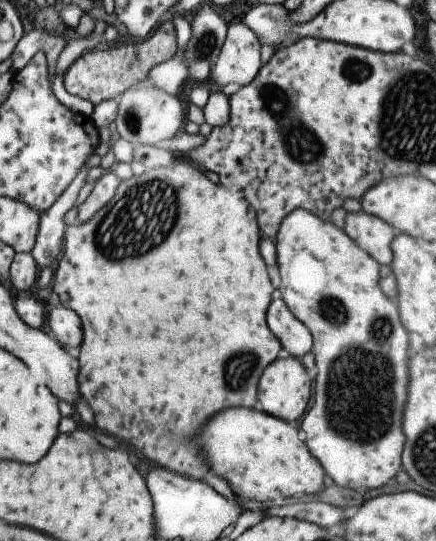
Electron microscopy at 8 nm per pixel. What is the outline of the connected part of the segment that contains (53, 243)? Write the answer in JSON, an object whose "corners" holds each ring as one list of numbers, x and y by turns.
{"corners":[[95,152,86,160,86,168,82,168,74,183,58,198,58,202,54,204,47,212,40,216,40,226,38,226,38,236,36,236,36,244,32,248,32,254,36,264,40,270,50,268,50,264,56,256,60,256,62,248,66,242,68,226,64,222,64,216,74,208,74,202,80,194,82,187,88,182,93,175,98,173,99,164,102,156,98,156]]}

